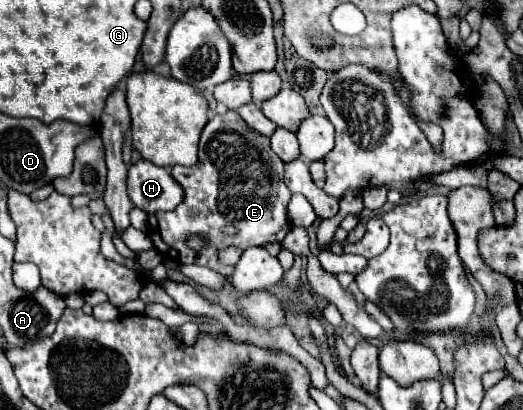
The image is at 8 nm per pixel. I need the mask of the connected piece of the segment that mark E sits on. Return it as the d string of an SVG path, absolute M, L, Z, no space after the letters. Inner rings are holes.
M238 112L212 116L200 136L198 162L190 168L174 166L172 176L184 188L184 202L172 212L152 214L148 234L164 256L180 264L200 264L224 276L232 276L234 266L226 266L218 260L220 248L238 246L246 250L248 246L282 242L290 232L286 202L290 202L292 192L284 184L284 162L272 152L270 140L248 128ZM190 208L198 208L200 214L190 216ZM226 224L236 226L238 234L222 236L220 228ZM192 234L204 238L206 246L202 250L194 250L186 244Z

